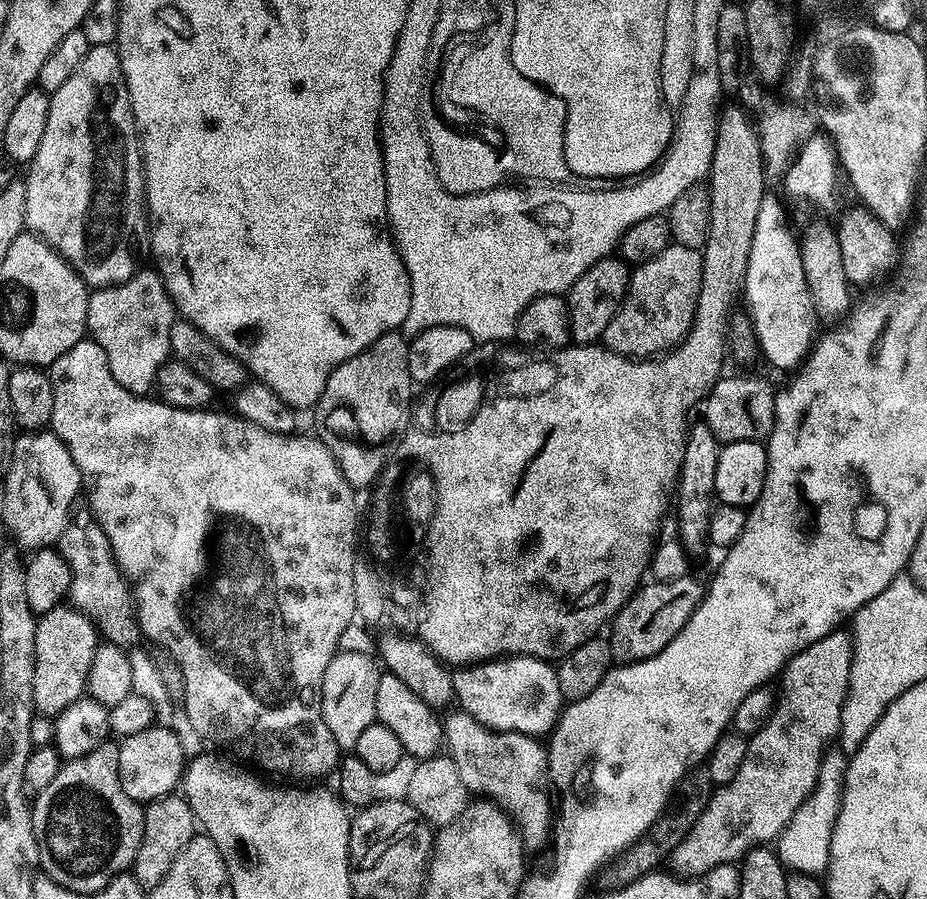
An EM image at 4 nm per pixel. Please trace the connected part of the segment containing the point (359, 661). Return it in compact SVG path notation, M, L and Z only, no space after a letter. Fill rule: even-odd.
M340 650L332 657L330 666L326 666L326 674L320 687L322 718L326 722L326 730L334 734L334 742L341 750L355 749L362 730L377 723L376 703L382 668L375 659L373 660L364 652Z

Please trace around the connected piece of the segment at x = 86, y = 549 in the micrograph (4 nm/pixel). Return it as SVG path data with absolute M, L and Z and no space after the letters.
M93 527L93 532L63 532L58 541L58 551L70 566L71 607L89 616L99 635L107 643L125 650L132 650L142 640L140 619L136 617L134 592L123 572L116 565L110 542L100 527Z

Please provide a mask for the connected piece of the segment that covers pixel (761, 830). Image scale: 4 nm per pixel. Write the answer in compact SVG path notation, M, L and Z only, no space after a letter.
M844 630L818 638L818 642L803 648L784 665L779 677L780 696L778 692L768 719L748 740L743 766L730 783L721 784L713 791L706 810L702 810L698 822L694 822L690 834L686 834L684 841L673 850L670 860L676 863L677 873L691 878L703 875L720 864L736 864L749 848L767 845L779 837L782 829L794 818L798 806L802 806L802 802L816 789L820 762L829 747L827 744L831 740L833 743L840 735L840 719L844 699L848 696L851 665L852 638Z

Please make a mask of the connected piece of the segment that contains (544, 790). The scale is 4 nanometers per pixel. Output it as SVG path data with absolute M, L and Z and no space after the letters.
M455 710L447 717L443 717L444 739L447 755L451 756L454 766L458 766L458 775L462 777L462 786L466 786L469 793L479 794L481 797L499 804L515 820L517 827L522 830L529 828L532 832L549 831L550 808L548 812L548 753L545 745L537 737L528 736L525 732L497 732L495 728L488 728L478 722L469 712Z

